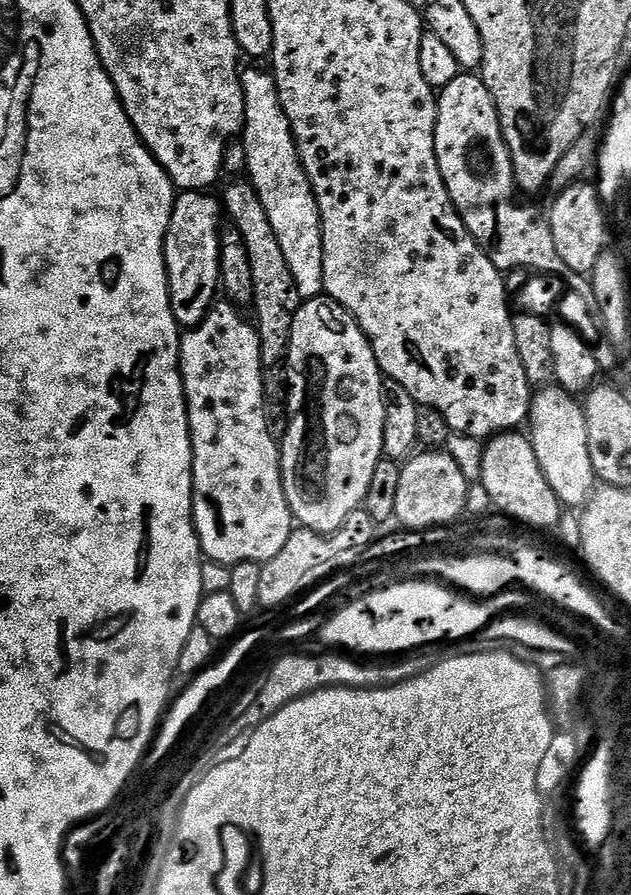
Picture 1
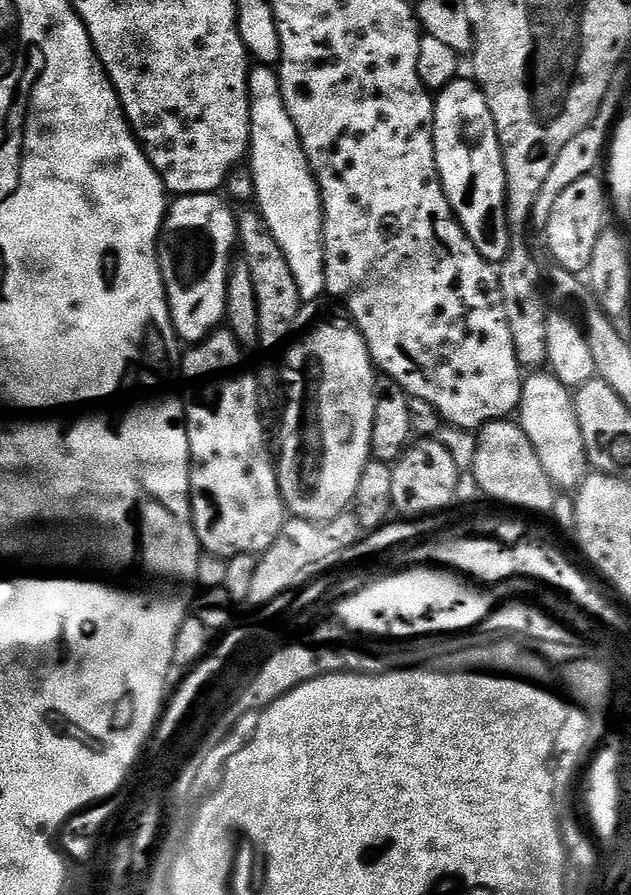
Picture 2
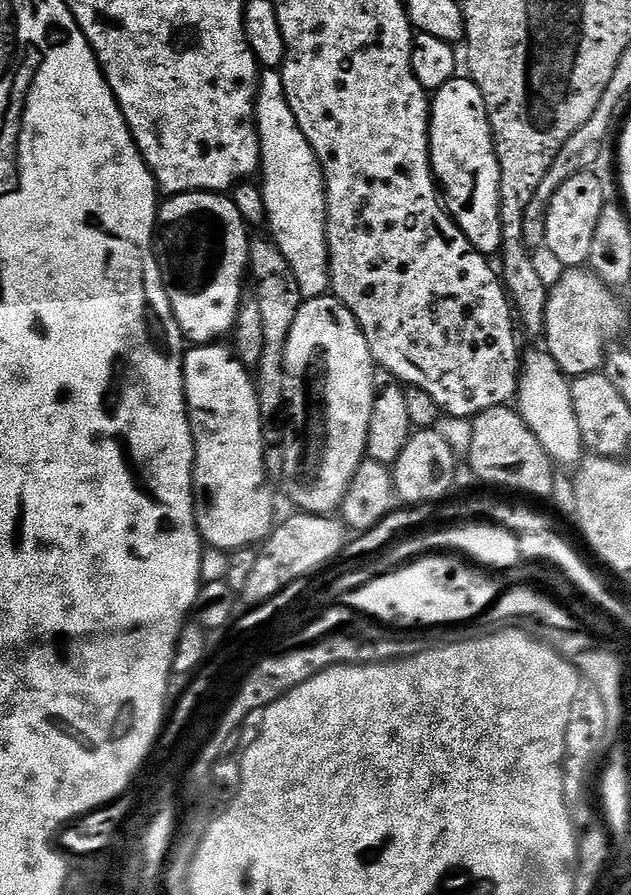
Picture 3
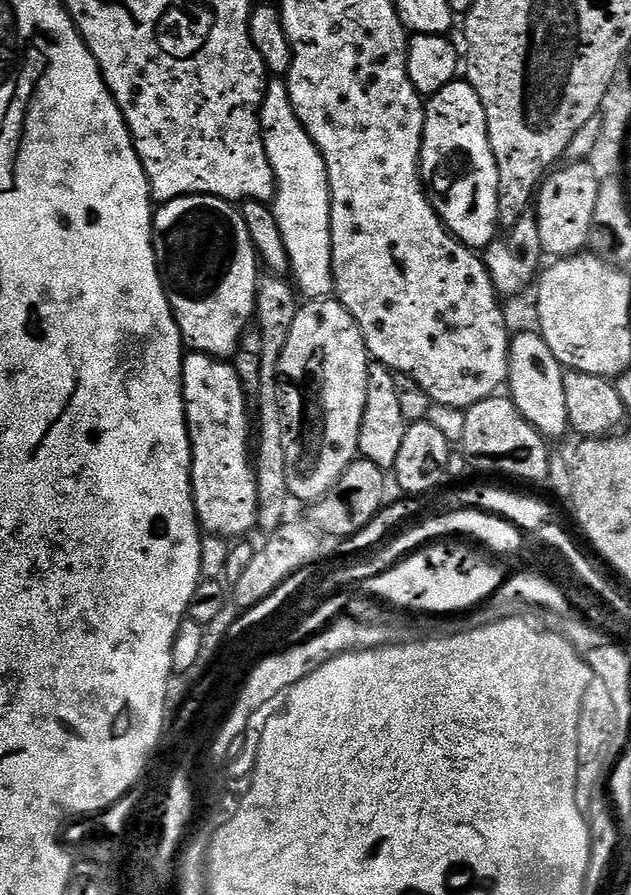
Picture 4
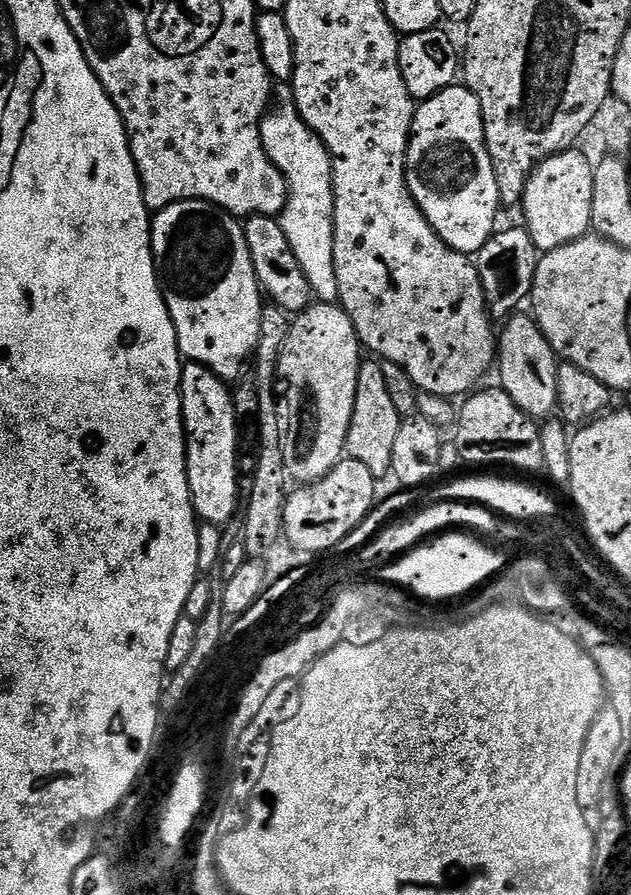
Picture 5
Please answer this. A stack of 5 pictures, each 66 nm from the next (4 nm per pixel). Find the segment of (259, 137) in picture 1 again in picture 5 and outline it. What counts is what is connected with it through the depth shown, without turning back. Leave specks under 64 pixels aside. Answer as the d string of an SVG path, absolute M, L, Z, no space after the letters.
M280 82L275 85L278 103L264 113L264 121L260 123L260 137L264 152L278 166L278 170L288 183L288 201L278 219L282 230L286 230L286 238L290 241L290 250L294 250L294 258L298 258L298 266L302 266L302 274L306 274L306 282L310 282L312 295L317 301L335 304L339 301L338 274L334 274L334 190L332 189L332 159L320 136L300 117L292 98L292 85Z

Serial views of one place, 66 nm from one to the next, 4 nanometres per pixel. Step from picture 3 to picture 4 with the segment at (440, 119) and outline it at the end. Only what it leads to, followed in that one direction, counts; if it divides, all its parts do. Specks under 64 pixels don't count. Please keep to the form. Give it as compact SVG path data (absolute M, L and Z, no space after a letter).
M463 79L453 80L427 101L420 178L440 221L467 248L484 250L497 238L498 166L490 150L486 110L482 110L478 94Z

